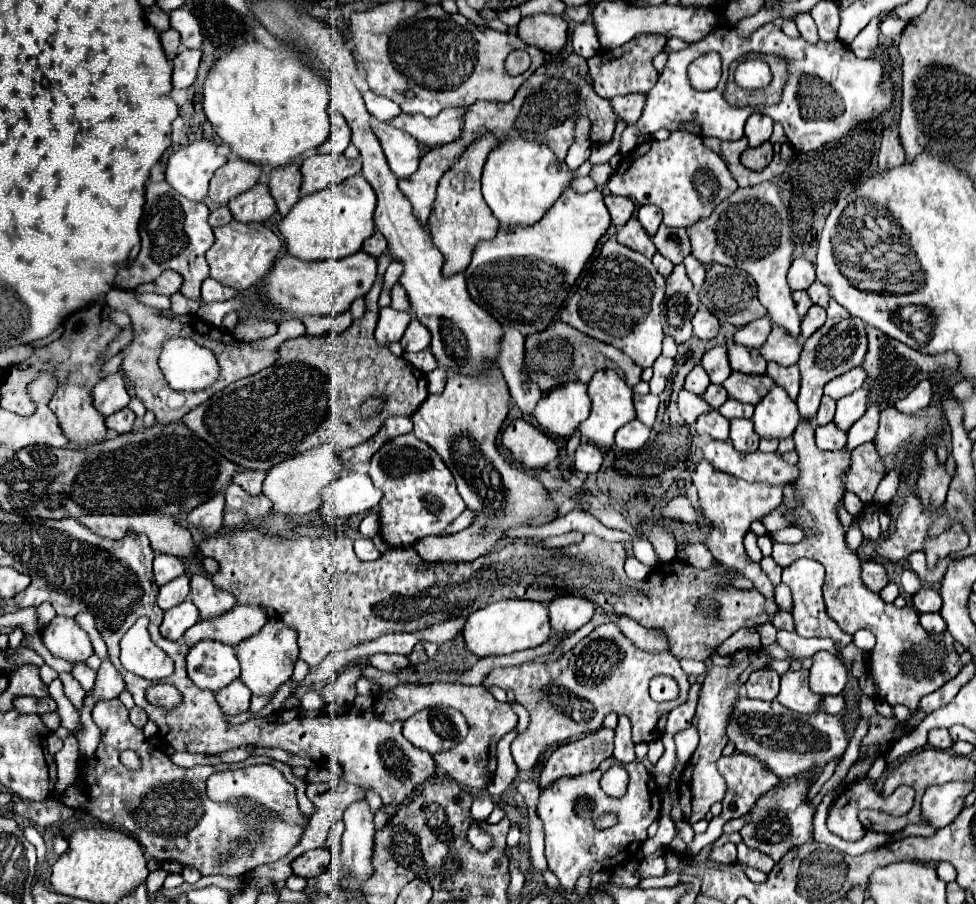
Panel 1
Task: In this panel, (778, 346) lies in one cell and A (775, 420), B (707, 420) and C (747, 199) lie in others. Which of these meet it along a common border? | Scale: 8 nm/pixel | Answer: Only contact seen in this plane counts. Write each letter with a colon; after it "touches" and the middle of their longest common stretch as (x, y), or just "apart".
A: apart
B: apart
C: touches (786, 331)

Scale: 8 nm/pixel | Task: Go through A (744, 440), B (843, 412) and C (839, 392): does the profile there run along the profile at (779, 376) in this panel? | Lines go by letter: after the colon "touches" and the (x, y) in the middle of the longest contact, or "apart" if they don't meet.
A: apart
B: apart
C: apart

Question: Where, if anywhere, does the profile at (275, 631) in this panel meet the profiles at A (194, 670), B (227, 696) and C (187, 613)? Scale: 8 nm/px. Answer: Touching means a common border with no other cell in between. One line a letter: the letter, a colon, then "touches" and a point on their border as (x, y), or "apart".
A: touches (239, 662)
B: touches (246, 686)
C: apart

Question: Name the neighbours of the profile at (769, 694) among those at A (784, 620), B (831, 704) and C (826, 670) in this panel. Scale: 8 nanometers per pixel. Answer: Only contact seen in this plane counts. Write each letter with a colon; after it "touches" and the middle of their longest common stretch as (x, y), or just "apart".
A: apart
B: apart
C: apart

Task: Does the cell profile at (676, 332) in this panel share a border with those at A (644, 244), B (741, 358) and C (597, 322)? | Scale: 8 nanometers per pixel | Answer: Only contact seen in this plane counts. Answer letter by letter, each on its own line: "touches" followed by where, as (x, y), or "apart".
A: apart
B: apart
C: touches (660, 308)

